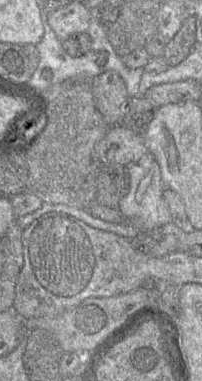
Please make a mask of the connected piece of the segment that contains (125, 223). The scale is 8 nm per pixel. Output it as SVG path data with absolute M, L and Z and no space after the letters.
M147 152L138 161L128 166L128 170L130 175L129 192L121 199L118 205L118 209L123 215L123 220L119 224L109 223L100 218L96 218L86 209L79 209L66 204L54 204L48 202L43 202L38 210L20 218L16 218L16 223L24 230L35 219L43 214L51 211L60 211L74 216L91 227L113 232L127 239L133 239L142 231L159 229L164 225L169 224L171 222L171 214L164 199L164 190L166 187L161 176L160 167L154 156L150 152Z

